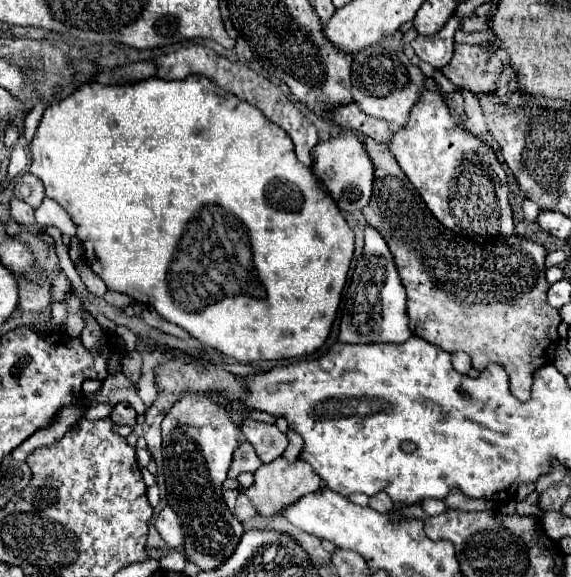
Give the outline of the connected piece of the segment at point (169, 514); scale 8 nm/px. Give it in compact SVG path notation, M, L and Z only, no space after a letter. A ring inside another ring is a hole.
M164 507L160 511L160 515L156 517L156 529L172 549L180 549L184 545L184 527L172 507Z

